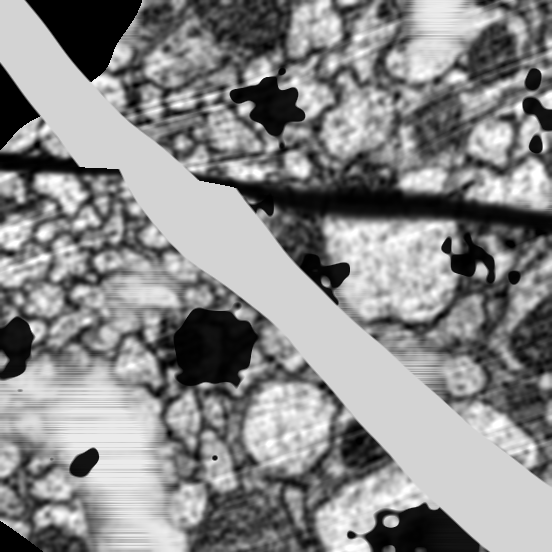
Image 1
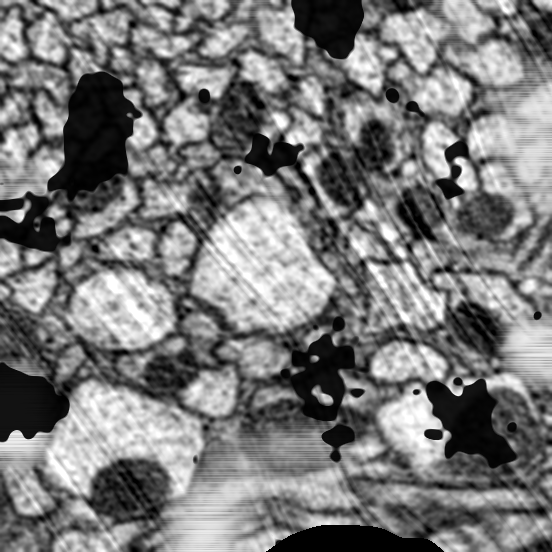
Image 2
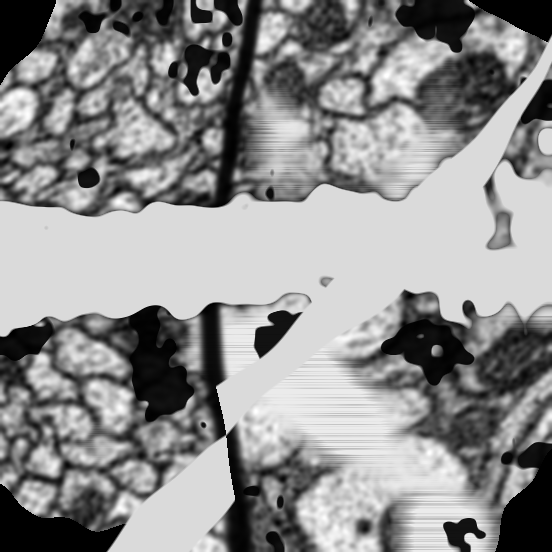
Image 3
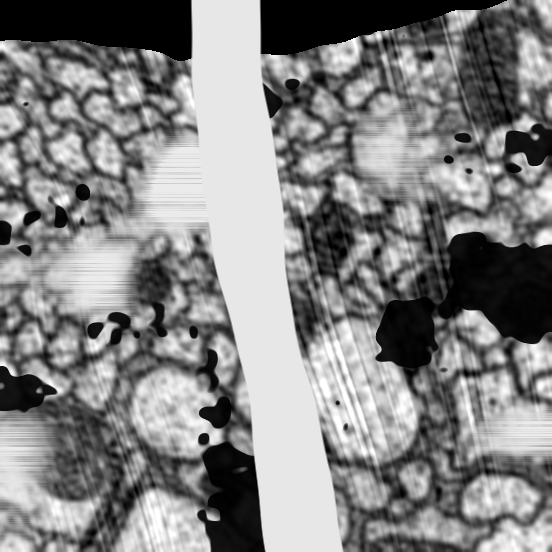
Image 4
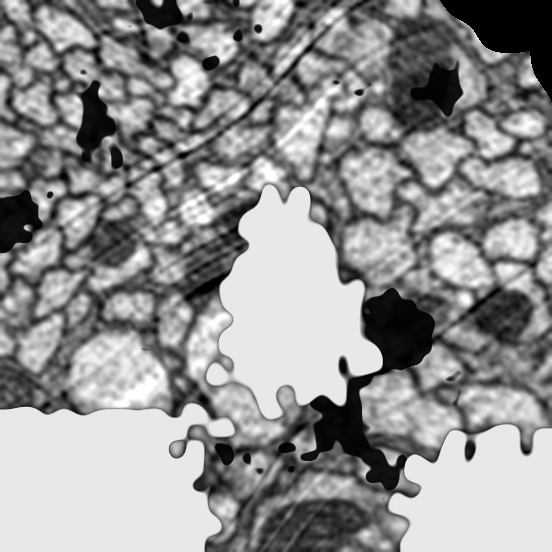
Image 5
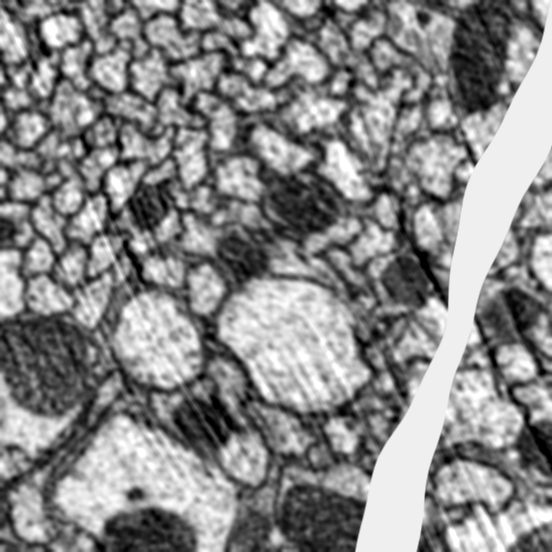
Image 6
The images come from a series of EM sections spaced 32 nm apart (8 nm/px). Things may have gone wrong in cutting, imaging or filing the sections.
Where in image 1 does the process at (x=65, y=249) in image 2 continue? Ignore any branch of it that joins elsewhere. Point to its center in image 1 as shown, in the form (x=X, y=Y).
(x=212, y=406)

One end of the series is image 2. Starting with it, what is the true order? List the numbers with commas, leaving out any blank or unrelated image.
2, 4, 6, 5, 1, 3

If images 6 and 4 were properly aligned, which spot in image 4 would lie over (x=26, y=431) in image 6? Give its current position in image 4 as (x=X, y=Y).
(x=64, y=516)

